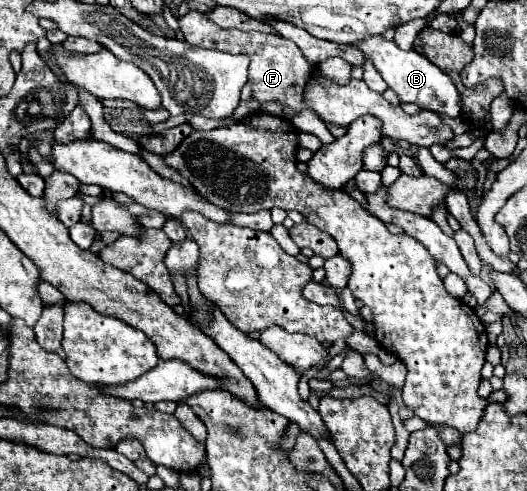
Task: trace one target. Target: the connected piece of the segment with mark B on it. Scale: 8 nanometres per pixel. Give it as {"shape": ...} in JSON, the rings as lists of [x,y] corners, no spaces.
{"shape":[[[371,35],[371,37],[367,37],[359,43],[353,43],[353,47],[357,47],[365,55],[365,59],[369,59],[375,65],[375,69],[381,73],[385,83],[399,95],[399,99],[403,103],[415,103],[421,109],[429,109],[429,111],[435,111],[435,113],[445,113],[449,117],[459,117],[461,115],[461,103],[459,103],[461,99],[459,99],[457,87],[427,57],[415,53],[413,49],[409,49],[409,51],[399,49],[395,41],[389,41],[383,35]]]}

